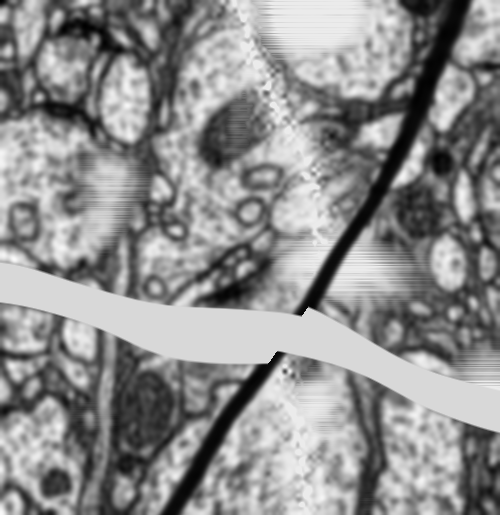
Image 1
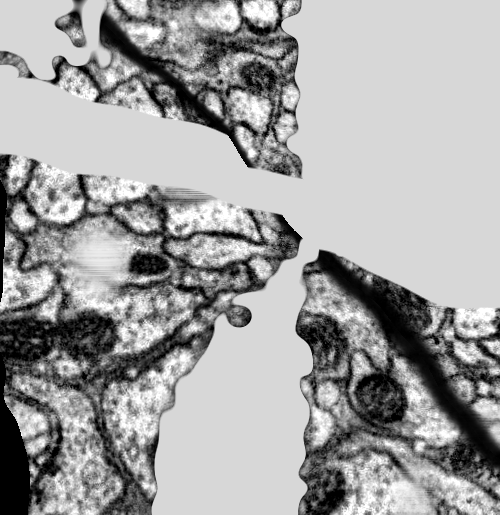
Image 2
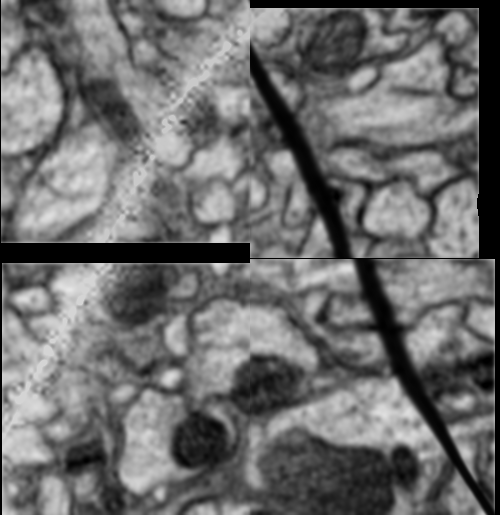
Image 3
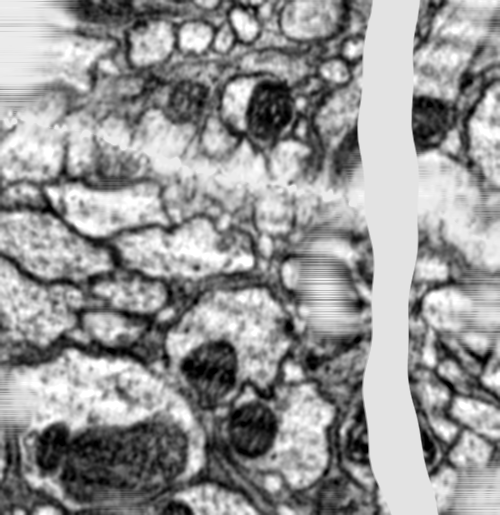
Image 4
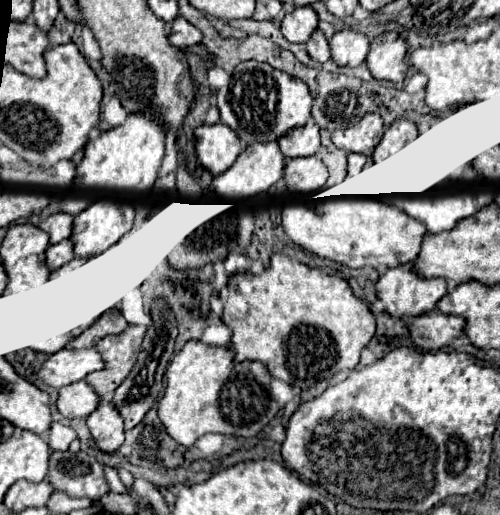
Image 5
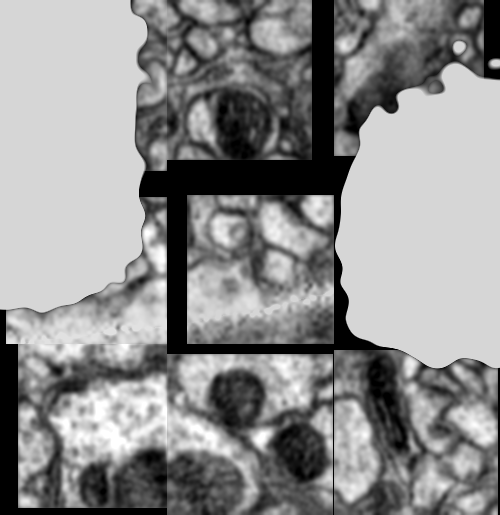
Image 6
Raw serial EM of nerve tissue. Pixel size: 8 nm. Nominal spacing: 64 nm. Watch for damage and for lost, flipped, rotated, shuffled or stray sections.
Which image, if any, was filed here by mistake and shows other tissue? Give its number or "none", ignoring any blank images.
1

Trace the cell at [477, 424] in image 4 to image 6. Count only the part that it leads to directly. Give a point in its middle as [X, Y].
[480, 423]

